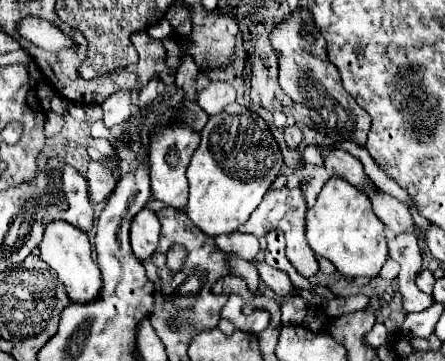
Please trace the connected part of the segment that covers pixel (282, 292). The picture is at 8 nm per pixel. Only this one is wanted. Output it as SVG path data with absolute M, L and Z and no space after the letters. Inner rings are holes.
M255 262L261 280L277 294L277 296L291 296L293 294L293 282L289 280L289 276L281 270L271 268L267 262Z

